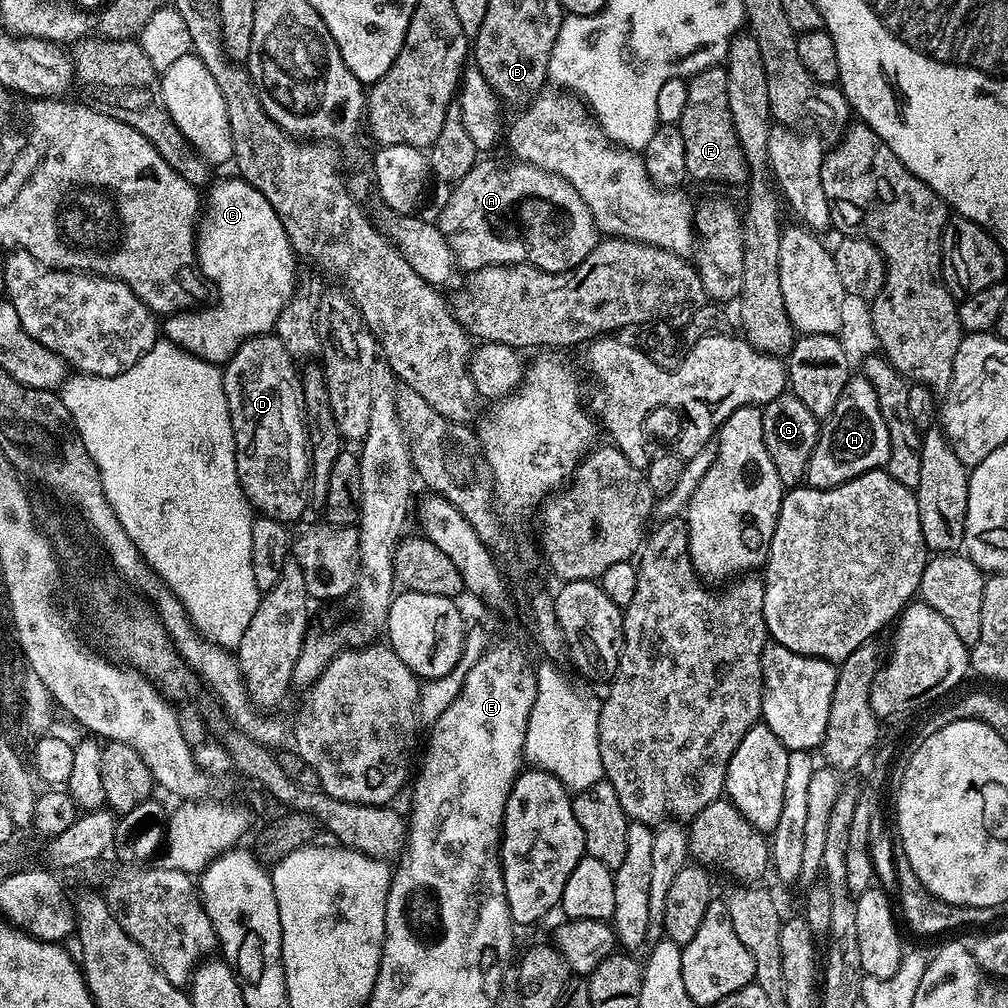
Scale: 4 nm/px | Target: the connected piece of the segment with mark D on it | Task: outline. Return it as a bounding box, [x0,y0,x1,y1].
[223,334,310,526]

